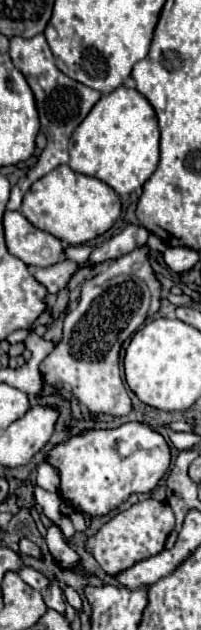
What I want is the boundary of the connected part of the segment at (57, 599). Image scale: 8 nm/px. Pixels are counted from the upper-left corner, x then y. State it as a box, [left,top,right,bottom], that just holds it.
[43,580,65,612]

